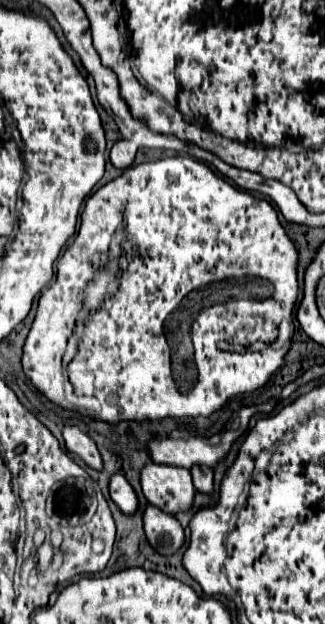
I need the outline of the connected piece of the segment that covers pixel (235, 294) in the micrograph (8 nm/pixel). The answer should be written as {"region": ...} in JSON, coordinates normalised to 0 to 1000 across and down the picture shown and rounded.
{"region":[[[538,248],[385,271],[372,284],[317,296],[268,319],[255,341],[262,351],[249,345],[249,364],[225,393],[212,393],[175,418],[175,441],[120,479],[114,505],[71,556],[71,595],[145,639],[194,649],[194,595],[175,572],[194,572],[200,553],[231,534],[262,479],[255,466],[292,444],[292,428],[329,421],[335,389],[378,354],[391,361],[391,380],[409,380],[409,396],[465,409],[465,444],[508,447],[508,498],[495,498],[495,489],[471,492],[489,498],[465,498],[483,518],[458,514],[458,530],[415,530],[415,502],[403,495],[385,508],[378,495],[354,505],[360,492],[317,492],[317,498],[298,498],[262,524],[262,543],[243,550],[231,575],[212,582],[212,611],[231,630],[305,639],[305,671],[360,678],[372,671],[637,668],[686,652],[711,633],[766,630],[831,612],[840,599],[871,587],[895,553],[895,502],[914,476],[914,402],[877,377],[852,338],[815,319],[723,303],[594,252]]]}

